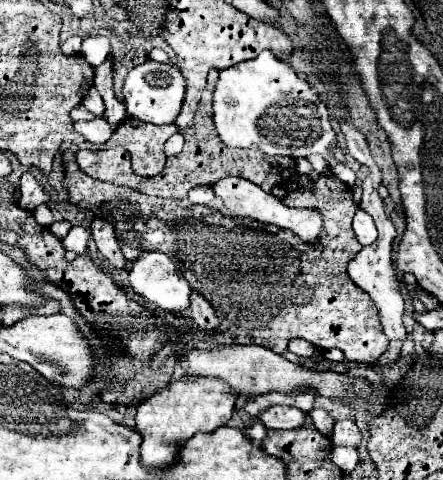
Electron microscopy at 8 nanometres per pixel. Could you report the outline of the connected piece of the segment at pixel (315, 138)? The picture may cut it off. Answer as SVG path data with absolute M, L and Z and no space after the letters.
M262 51L256 59L220 71L212 111L214 127L226 147L252 147L266 155L288 155L296 159L320 153L332 171L338 167L330 151L330 143L336 141L330 127L330 111L312 87L270 51Z

